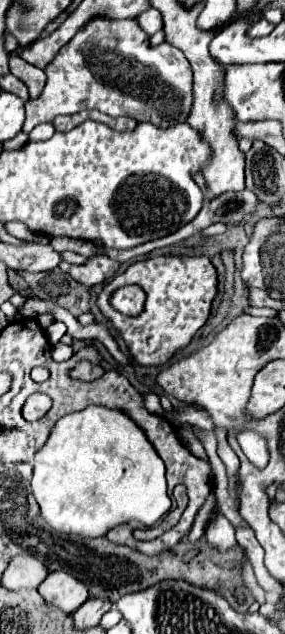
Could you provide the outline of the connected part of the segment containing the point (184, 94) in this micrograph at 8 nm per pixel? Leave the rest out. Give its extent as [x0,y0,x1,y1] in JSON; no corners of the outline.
[22,18,192,134]

